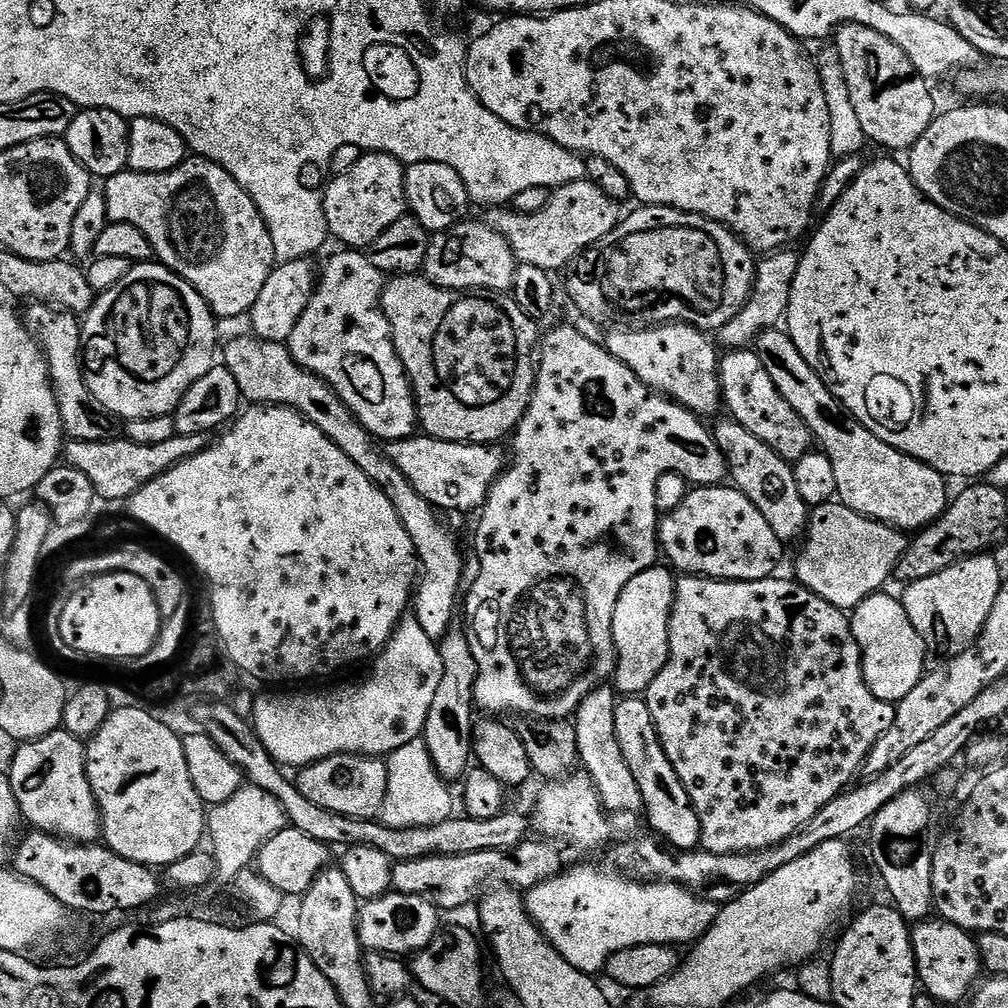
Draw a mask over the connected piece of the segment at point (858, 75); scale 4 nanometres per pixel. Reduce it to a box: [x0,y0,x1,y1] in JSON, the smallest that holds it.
[835,24,938,154]

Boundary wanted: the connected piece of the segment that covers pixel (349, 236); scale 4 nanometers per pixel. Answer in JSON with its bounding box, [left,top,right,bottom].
[324,152,406,250]

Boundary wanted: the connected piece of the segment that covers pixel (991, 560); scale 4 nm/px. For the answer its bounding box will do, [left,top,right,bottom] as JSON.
[902,554,1000,658]

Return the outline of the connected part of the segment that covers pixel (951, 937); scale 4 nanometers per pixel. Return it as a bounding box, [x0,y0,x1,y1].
[911,918,982,1005]

